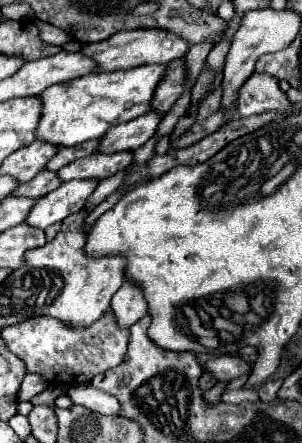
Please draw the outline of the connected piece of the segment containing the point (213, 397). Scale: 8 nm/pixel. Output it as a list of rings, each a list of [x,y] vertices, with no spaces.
[[[218,381],[209,391],[205,391],[203,393],[203,397],[205,397],[205,401],[209,401],[209,403],[219,403],[219,395],[223,393],[226,388],[227,383]]]

